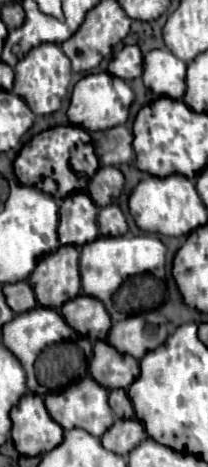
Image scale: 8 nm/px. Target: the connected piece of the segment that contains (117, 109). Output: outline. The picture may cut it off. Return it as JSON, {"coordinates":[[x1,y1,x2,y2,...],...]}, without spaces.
{"coordinates":[[93,73,75,83,67,117,73,125,83,127,85,131,111,129,111,127,125,123,131,103,133,103,133,91,125,81,121,81,119,77,113,77,109,73]]}

